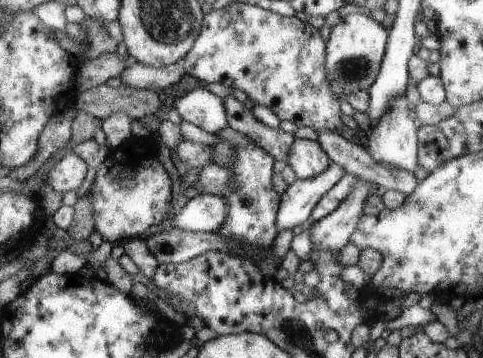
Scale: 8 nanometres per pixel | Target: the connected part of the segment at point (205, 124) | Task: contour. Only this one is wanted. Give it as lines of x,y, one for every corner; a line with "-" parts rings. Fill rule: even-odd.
197,88
173,102
173,109
179,112
183,121
199,126
211,134
227,128
227,110
223,99
207,88

